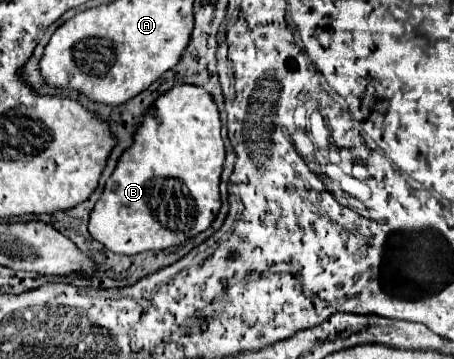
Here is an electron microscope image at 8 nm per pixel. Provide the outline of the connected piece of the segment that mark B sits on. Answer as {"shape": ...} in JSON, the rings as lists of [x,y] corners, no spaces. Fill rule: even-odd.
{"shape":[[[177,85],[171,91],[167,91],[165,95],[161,95],[155,101],[155,107],[145,113],[143,123],[139,125],[137,133],[135,133],[135,143],[121,155],[111,179],[107,179],[105,183],[105,193],[99,197],[99,201],[95,203],[93,211],[91,211],[91,221],[89,221],[89,233],[103,243],[109,251],[119,253],[119,255],[137,255],[143,251],[159,251],[159,249],[169,249],[173,245],[181,245],[187,239],[199,235],[201,231],[205,231],[213,219],[217,217],[219,209],[221,209],[221,195],[219,195],[219,181],[221,181],[221,171],[223,171],[223,163],[225,163],[225,147],[223,147],[223,139],[221,139],[221,119],[219,119],[219,111],[217,105],[213,101],[213,97],[197,85]]]}

